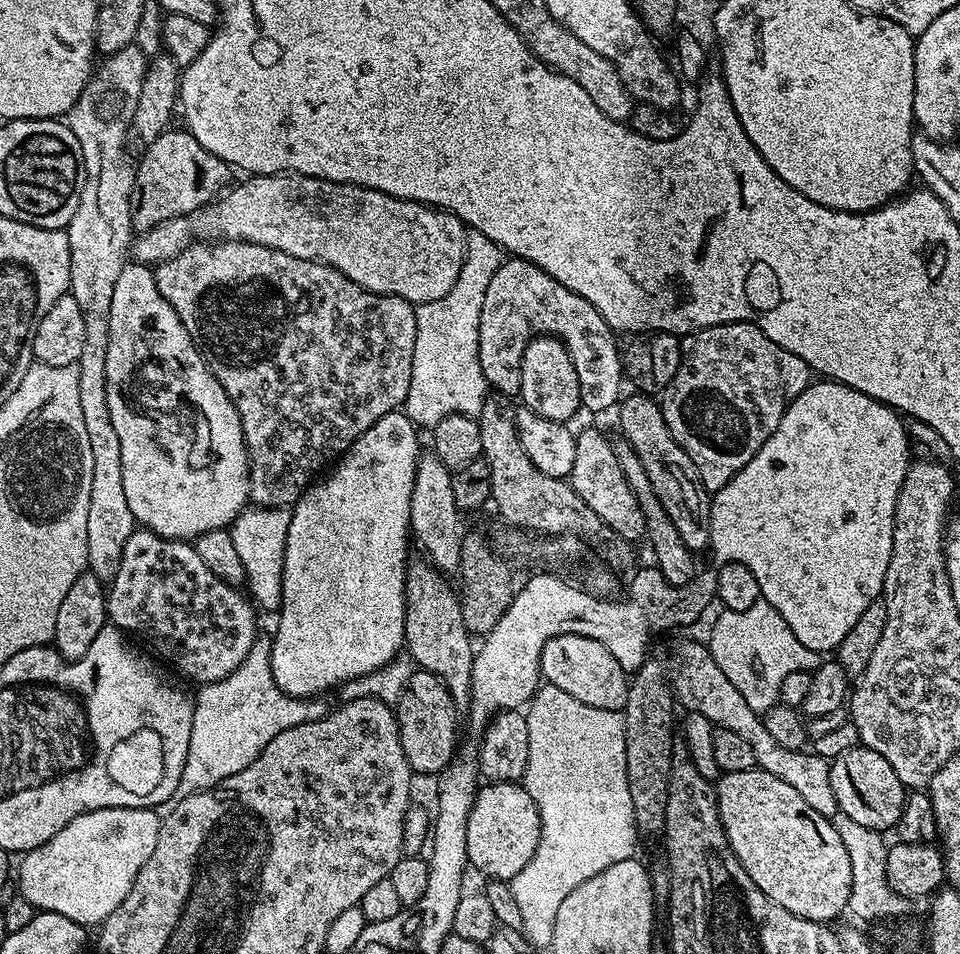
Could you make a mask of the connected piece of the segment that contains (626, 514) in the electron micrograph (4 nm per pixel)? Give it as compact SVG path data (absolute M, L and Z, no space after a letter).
M596 428L577 431L575 437L574 470L570 477L572 488L586 506L594 510L594 514L613 537L629 542L643 541L646 533L642 506L638 506L638 498L634 498L634 490L630 490L630 482L626 482L626 474L622 474L622 466L618 466L613 441L607 440Z

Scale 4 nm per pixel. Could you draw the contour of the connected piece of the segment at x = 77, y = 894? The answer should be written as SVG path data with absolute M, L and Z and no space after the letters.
M103 808L82 814L74 818L74 822L66 822L54 838L42 842L34 850L23 853L20 864L19 895L26 898L33 908L42 912L53 912L70 918L70 922L78 922L85 926L99 926L104 919L130 894L130 886L134 878L138 878L138 870L146 866L146 858L154 854L154 842L158 842L161 817L150 808Z

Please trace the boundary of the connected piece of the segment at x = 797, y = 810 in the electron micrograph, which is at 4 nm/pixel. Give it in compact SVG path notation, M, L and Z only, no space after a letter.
M751 768L741 772L726 772L715 781L716 808L720 812L720 821L726 838L732 847L732 855L742 862L746 874L766 898L778 902L782 910L798 914L798 918L813 920L819 924L828 924L841 911L847 909L850 898L850 854L838 834L835 823L829 817L818 814L814 806L808 805L782 778L763 772L760 768Z

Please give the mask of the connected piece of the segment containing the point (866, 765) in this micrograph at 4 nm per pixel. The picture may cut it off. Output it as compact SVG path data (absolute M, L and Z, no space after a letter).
M857 746L845 753L838 754L830 763L830 786L834 786L834 798L839 815L850 818L850 822L858 822L858 826L866 826L870 830L884 834L895 829L902 818L902 806L906 789L904 783L894 774L890 762L882 758L874 750Z

